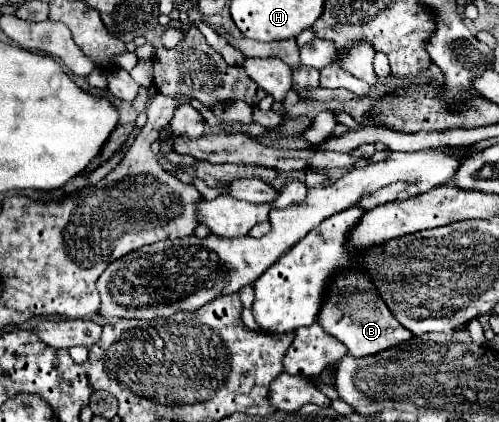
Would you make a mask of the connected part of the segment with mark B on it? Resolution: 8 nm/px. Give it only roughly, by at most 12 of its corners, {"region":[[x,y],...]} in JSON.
{"region":[[361,272],[333,280],[317,322],[353,358],[411,338]]}

